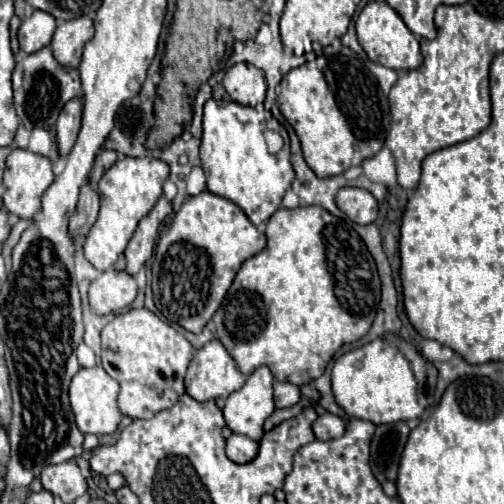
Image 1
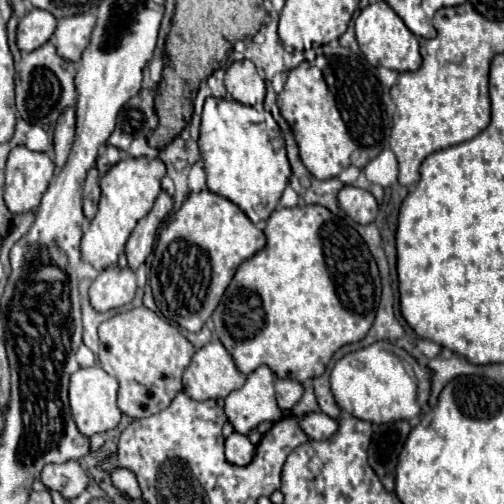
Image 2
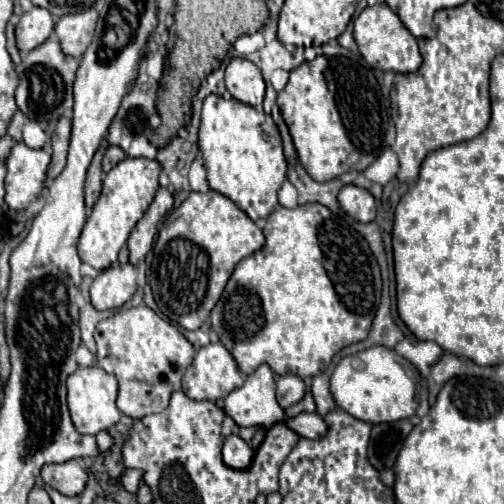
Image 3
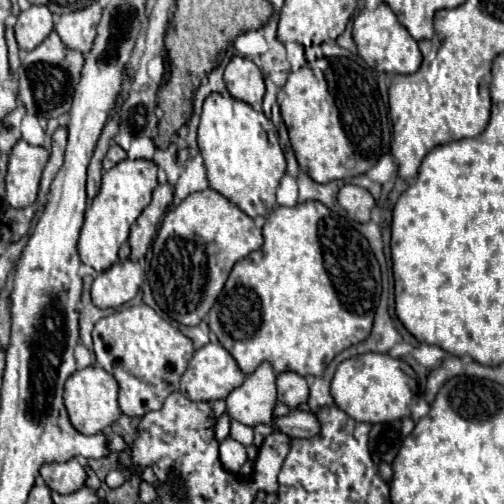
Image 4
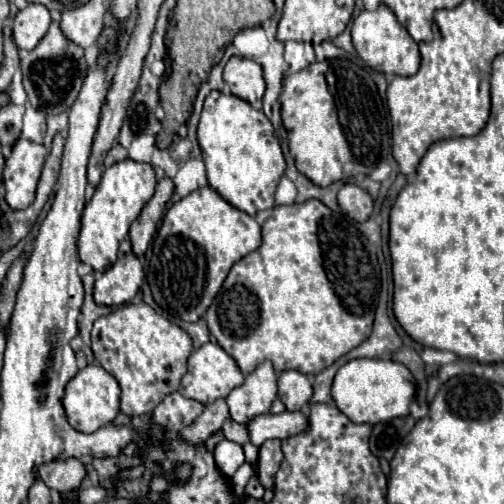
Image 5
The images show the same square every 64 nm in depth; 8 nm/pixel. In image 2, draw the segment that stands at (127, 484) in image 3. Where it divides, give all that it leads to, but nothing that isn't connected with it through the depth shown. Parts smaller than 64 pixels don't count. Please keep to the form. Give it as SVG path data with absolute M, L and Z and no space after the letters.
M118 468L112 472L112 484L116 488L120 488L122 492L126 492L130 498L138 500L138 482L136 482L136 474L132 470L126 470L126 468Z

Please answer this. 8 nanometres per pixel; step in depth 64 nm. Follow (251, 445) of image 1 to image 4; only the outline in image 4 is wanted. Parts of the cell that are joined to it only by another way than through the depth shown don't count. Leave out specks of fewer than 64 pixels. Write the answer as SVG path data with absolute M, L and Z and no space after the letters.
M226 438L224 442L220 442L220 462L222 462L224 470L236 474L242 468L242 464L246 462L246 448L240 442Z

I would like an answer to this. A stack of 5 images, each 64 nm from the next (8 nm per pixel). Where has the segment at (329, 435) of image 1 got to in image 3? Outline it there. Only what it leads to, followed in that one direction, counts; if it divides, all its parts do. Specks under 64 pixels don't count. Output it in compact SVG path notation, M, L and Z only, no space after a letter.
M302 412L302 414L294 416L294 418L286 418L284 422L286 422L286 426L290 430L294 430L302 438L320 438L328 430L328 426L324 424L324 418L320 414L316 414L316 412L312 412L312 414Z

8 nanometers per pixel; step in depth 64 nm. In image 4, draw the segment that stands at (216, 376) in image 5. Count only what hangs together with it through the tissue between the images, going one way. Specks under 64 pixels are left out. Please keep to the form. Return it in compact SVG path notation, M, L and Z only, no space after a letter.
M206 344L194 352L182 376L180 392L190 400L214 402L226 398L244 382L236 360L220 344Z

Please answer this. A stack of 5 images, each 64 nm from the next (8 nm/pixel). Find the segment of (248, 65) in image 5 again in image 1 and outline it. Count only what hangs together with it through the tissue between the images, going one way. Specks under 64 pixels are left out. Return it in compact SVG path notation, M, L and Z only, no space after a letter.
M234 64L224 76L224 88L238 104L260 108L266 96L266 80L252 64Z

